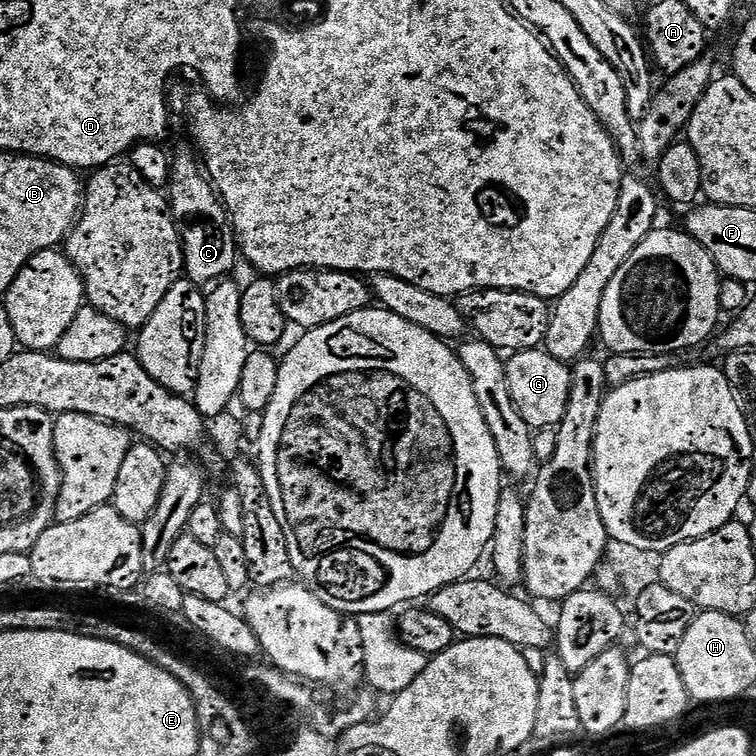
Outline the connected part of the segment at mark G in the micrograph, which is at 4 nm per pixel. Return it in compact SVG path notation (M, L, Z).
M543 347L527 348L513 352L504 365L510 398L518 414L533 430L555 428L566 414L566 402L570 400L571 367L565 361L554 358Z

